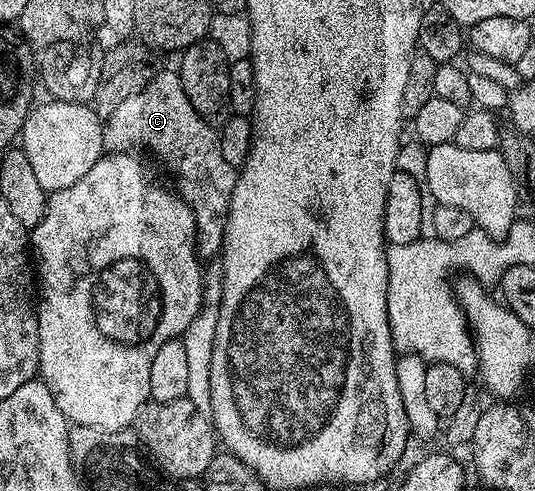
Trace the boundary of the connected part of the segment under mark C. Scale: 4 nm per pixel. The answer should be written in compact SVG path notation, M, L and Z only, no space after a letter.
M157 71L156 77L145 88L138 90L138 94L130 94L130 98L119 104L114 114L107 116L103 125L104 146L108 152L132 152L140 150L136 148L145 148L146 151L153 152L176 175L175 187L180 197L192 207L194 214L196 255L204 262L212 262L208 260L215 256L217 259L224 251L224 236L228 233L228 207L234 194L238 169L226 162L217 129L207 124L198 114L198 110L190 106L190 98L186 98L186 90L182 90L179 71Z

